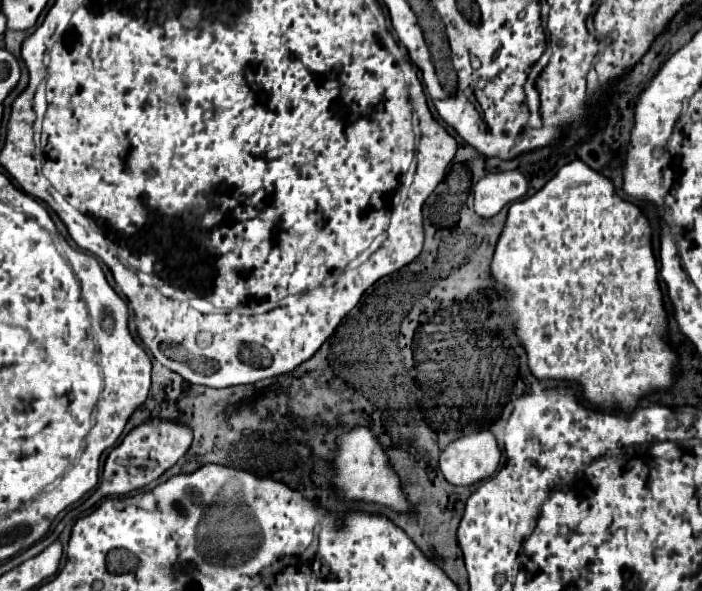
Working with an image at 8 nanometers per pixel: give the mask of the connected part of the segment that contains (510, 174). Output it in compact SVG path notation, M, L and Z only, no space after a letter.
M518 169L488 173L474 185L474 211L480 213L480 217L492 217L510 201L520 199L526 189L528 181Z

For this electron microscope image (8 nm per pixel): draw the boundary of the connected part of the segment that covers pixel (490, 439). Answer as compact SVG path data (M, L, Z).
M476 431L450 443L440 455L440 471L452 485L474 485L490 477L500 461L500 449L490 431Z

